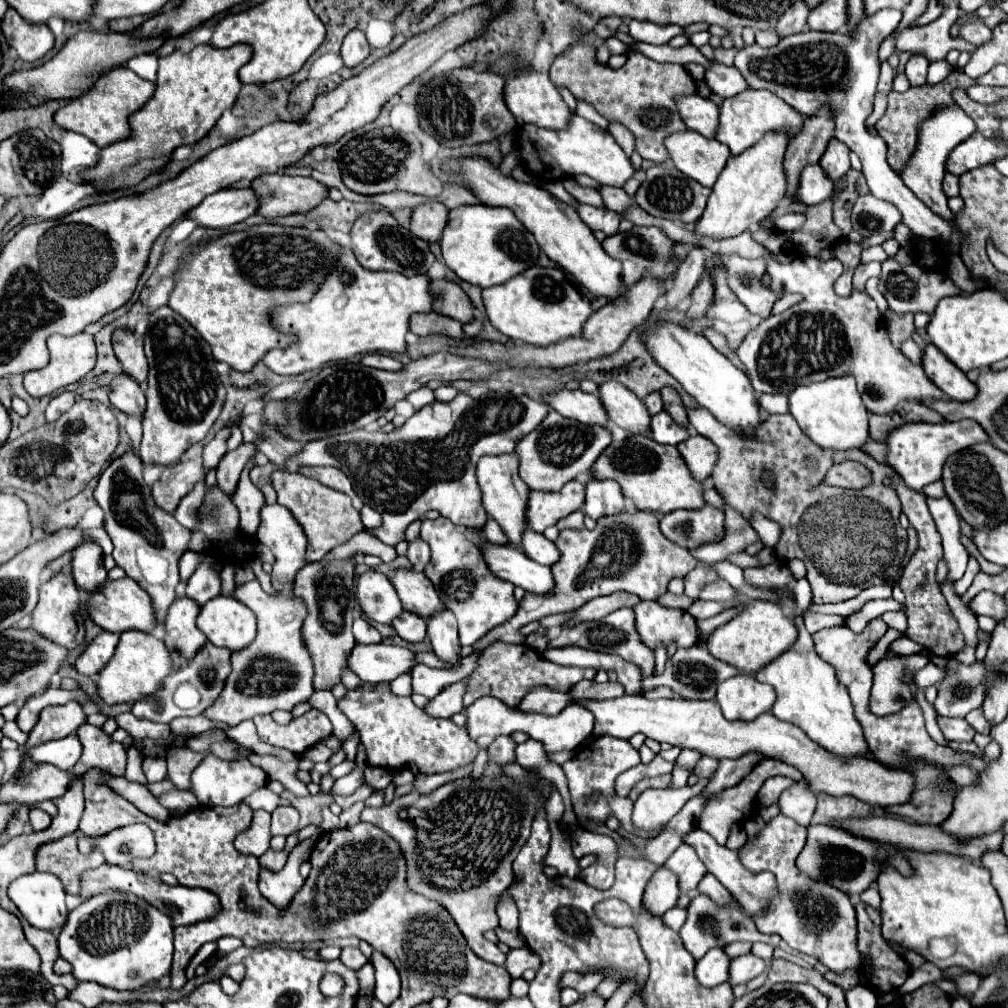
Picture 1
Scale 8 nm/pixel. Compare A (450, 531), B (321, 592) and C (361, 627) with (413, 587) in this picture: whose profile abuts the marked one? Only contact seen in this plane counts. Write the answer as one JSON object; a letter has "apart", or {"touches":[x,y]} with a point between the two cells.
{"A":{"touches":[435,589]},"B":"apart","C":"apart"}

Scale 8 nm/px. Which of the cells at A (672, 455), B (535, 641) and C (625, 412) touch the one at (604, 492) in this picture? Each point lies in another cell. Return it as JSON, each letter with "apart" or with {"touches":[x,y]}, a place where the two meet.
{"A":{"touches":[611,479]},"B":"apart","C":"apart"}

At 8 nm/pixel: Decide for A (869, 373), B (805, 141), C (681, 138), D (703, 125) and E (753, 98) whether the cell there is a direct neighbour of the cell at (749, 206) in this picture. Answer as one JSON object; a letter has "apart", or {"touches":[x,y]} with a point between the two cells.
{"A":{"touches":[720,239]},"B":{"touches":[783,168]},"C":{"touches":[721,171]},"D":"apart","E":{"touches":[760,139]}}

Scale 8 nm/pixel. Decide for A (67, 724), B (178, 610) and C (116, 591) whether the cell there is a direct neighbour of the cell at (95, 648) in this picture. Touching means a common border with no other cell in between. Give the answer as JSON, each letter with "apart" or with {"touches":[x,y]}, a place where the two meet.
{"A":"apart","B":"apart","C":{"touches":[111,631]}}

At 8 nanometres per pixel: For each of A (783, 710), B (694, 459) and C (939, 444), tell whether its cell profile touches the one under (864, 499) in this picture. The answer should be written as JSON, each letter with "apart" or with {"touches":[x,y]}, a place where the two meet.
{"A":{"touches":[811,587]},"B":{"touches":[714,444]},"C":{"touches":[894,469]}}

